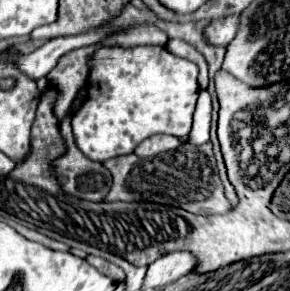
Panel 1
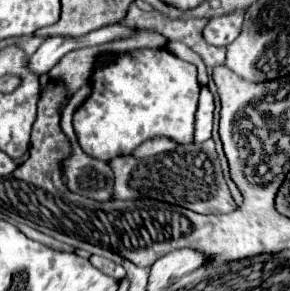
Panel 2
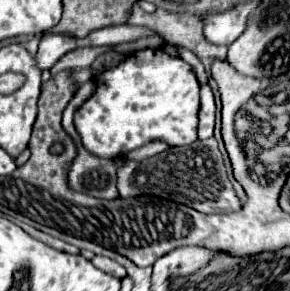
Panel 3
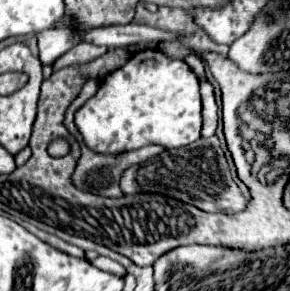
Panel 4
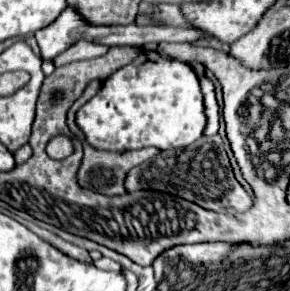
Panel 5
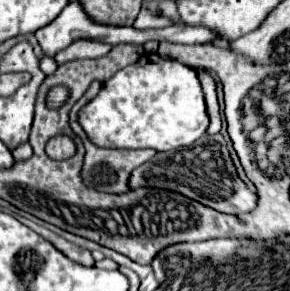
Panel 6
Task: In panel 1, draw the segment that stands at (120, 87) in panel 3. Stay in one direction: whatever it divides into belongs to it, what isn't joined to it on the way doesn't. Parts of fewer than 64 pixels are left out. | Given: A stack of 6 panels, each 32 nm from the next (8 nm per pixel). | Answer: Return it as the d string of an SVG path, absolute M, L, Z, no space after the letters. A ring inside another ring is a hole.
M100 46L88 58L88 96L82 108L72 116L72 132L76 146L90 160L104 162L118 154L130 154L134 148L154 134L170 134L186 138L192 126L192 114L198 100L198 66L186 58L170 54L164 46Z

